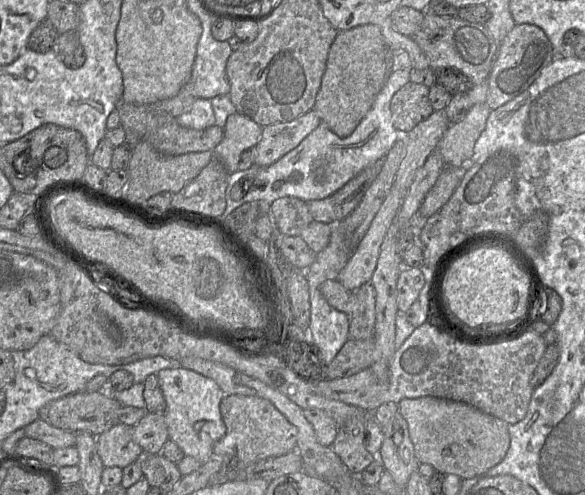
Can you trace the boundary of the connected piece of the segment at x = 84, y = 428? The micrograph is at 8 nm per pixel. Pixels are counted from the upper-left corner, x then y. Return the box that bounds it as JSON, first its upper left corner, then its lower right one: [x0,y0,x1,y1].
[39,391,120,437]

